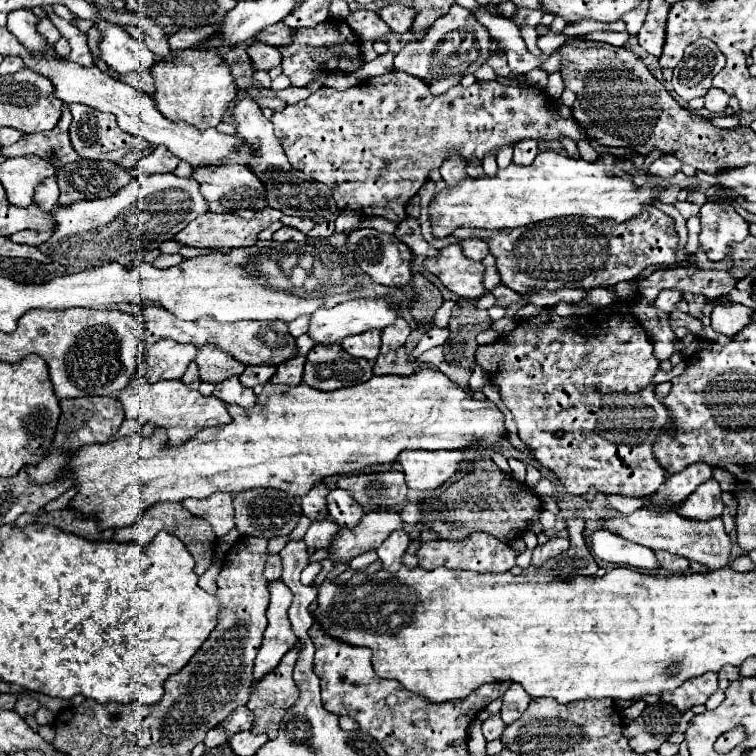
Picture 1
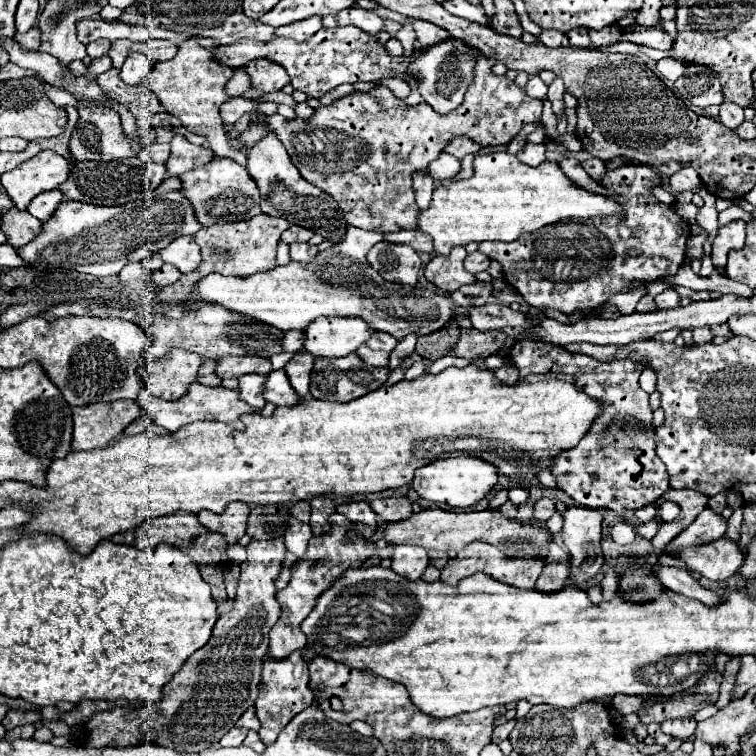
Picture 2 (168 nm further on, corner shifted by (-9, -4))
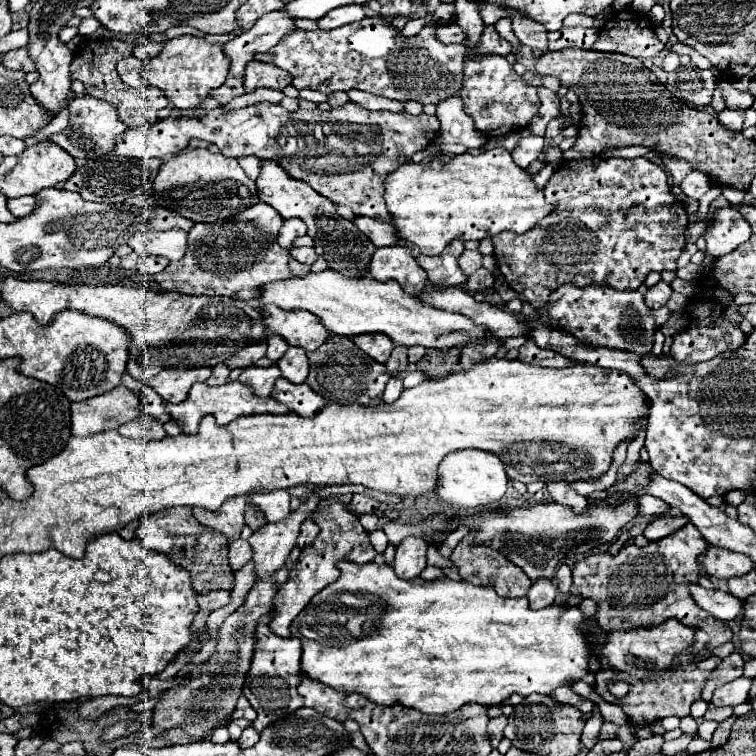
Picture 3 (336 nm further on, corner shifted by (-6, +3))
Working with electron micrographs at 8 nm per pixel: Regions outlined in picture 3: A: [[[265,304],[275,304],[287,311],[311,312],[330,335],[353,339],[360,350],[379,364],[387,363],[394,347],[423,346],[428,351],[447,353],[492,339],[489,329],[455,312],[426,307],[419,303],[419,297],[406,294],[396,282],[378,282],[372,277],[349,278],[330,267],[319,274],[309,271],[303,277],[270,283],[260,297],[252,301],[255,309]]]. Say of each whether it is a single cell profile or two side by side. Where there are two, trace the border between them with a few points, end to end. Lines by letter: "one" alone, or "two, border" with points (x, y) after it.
A: two, border (353, 338), (361, 333), (379, 332), (384, 334), (394, 346)

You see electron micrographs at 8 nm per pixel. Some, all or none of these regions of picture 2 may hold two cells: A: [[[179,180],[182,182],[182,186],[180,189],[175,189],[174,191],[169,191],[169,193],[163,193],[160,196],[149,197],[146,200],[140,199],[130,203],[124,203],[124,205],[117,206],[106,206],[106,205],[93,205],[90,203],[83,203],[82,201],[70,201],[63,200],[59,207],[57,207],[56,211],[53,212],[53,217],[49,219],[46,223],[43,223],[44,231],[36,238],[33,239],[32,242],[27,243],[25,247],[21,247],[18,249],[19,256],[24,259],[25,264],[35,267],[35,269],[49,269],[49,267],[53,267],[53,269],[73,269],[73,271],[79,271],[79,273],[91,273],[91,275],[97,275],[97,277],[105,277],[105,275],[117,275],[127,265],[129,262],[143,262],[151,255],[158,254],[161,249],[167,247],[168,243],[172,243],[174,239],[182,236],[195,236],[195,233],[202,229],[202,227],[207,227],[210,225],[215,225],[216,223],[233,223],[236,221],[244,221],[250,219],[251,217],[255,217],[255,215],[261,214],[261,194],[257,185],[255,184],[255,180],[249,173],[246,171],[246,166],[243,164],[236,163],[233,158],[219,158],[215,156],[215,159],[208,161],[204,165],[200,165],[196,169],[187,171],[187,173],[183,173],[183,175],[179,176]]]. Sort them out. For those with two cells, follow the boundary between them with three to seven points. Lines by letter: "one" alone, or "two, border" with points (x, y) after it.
A: two, border (181, 188), (181, 191), (191, 203), (197, 220), (203, 226)

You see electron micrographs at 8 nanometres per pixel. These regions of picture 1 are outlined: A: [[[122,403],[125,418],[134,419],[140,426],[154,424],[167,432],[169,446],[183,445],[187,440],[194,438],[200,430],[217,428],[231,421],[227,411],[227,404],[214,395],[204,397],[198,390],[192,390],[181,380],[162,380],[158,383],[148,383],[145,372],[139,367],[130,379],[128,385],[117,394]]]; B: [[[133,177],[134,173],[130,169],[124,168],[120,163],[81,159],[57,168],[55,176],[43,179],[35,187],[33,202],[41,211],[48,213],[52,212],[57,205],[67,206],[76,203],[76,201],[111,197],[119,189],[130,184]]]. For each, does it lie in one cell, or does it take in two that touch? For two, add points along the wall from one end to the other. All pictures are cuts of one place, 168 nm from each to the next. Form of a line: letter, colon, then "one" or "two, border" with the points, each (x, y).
A: one
B: two, border (55, 175), (59, 189), (58, 204)

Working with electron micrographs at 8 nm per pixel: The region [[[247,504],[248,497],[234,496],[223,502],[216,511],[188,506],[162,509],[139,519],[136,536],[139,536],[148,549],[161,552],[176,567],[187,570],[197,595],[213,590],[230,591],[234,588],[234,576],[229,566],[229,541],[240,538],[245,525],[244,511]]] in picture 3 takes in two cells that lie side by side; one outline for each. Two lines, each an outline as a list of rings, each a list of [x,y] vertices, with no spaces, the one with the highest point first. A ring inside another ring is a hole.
[[[230,497],[220,506],[220,509],[213,511],[207,508],[194,507],[192,513],[202,525],[215,532],[221,532],[229,541],[240,538],[240,532],[245,525],[245,509],[248,504],[248,497]]]
[[[176,506],[140,518],[136,536],[139,536],[148,549],[161,552],[168,556],[176,567],[187,570],[197,595],[213,590],[230,591],[234,588],[234,576],[229,566],[229,540],[221,532],[202,525],[194,517],[192,510],[193,508],[188,506]]]

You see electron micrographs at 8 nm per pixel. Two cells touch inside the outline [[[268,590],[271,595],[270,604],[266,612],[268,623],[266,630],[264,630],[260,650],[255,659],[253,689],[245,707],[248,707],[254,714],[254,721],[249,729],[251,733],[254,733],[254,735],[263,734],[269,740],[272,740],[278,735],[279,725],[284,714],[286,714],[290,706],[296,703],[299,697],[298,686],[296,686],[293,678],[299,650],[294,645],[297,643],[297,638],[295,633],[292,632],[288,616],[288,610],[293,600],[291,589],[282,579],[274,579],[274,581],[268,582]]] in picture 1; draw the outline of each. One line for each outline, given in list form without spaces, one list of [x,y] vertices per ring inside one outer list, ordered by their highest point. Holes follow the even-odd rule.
[[[274,579],[268,582],[268,590],[271,595],[266,612],[268,623],[253,667],[255,682],[275,669],[282,657],[297,643],[288,616],[293,600],[291,589],[282,579]]]
[[[296,647],[290,649],[282,657],[275,669],[264,675],[264,678],[259,679],[259,682],[253,682],[250,699],[248,699],[245,707],[248,707],[252,711],[252,714],[254,714],[254,721],[252,722],[252,727],[249,729],[254,735],[263,734],[269,740],[275,739],[278,735],[279,725],[282,722],[284,714],[298,700],[298,686],[296,686],[293,678],[293,671],[298,655],[299,650]]]

